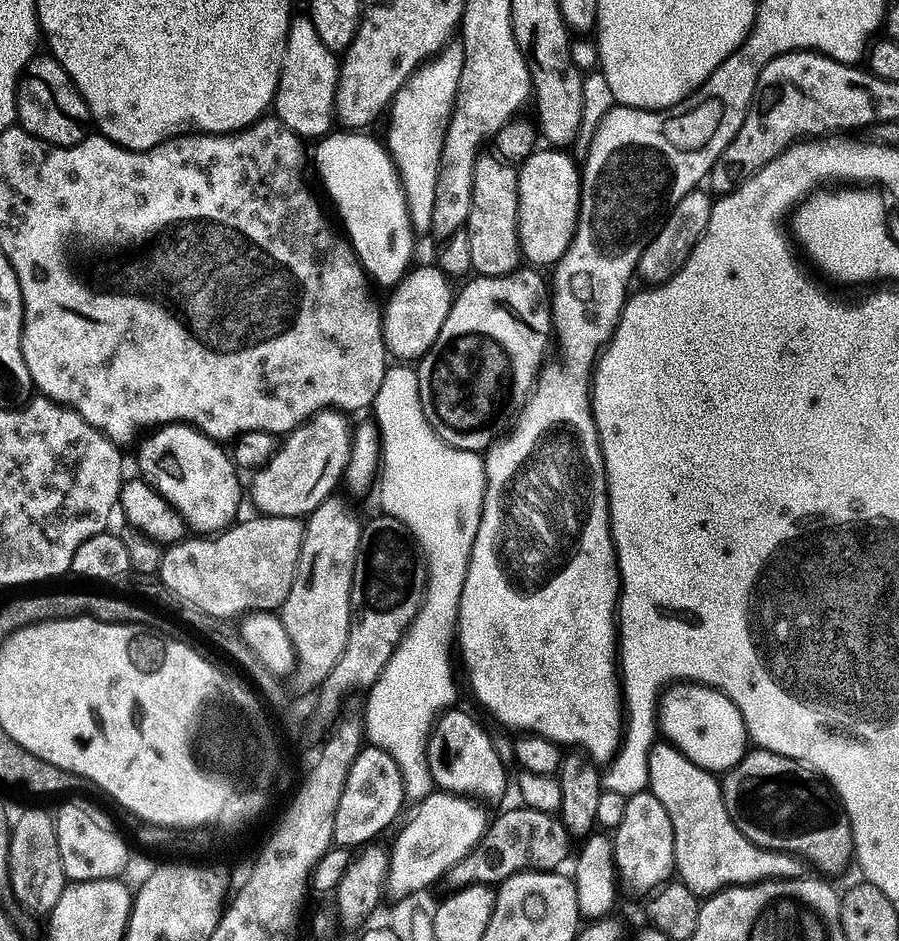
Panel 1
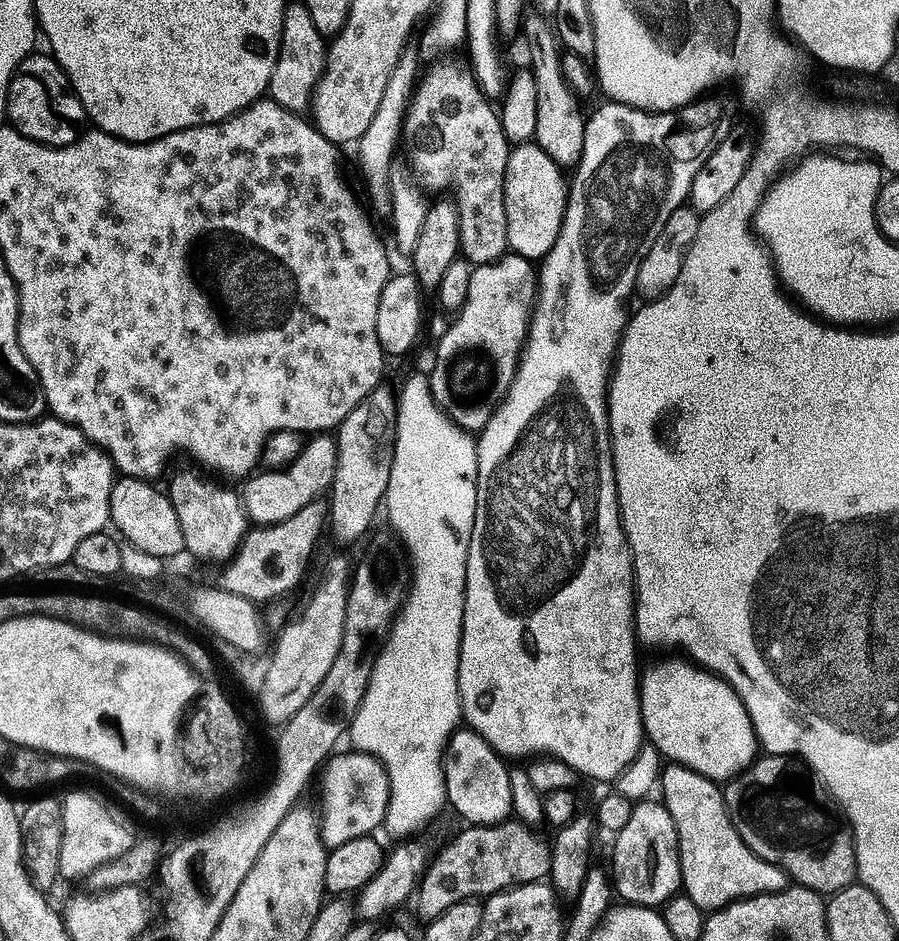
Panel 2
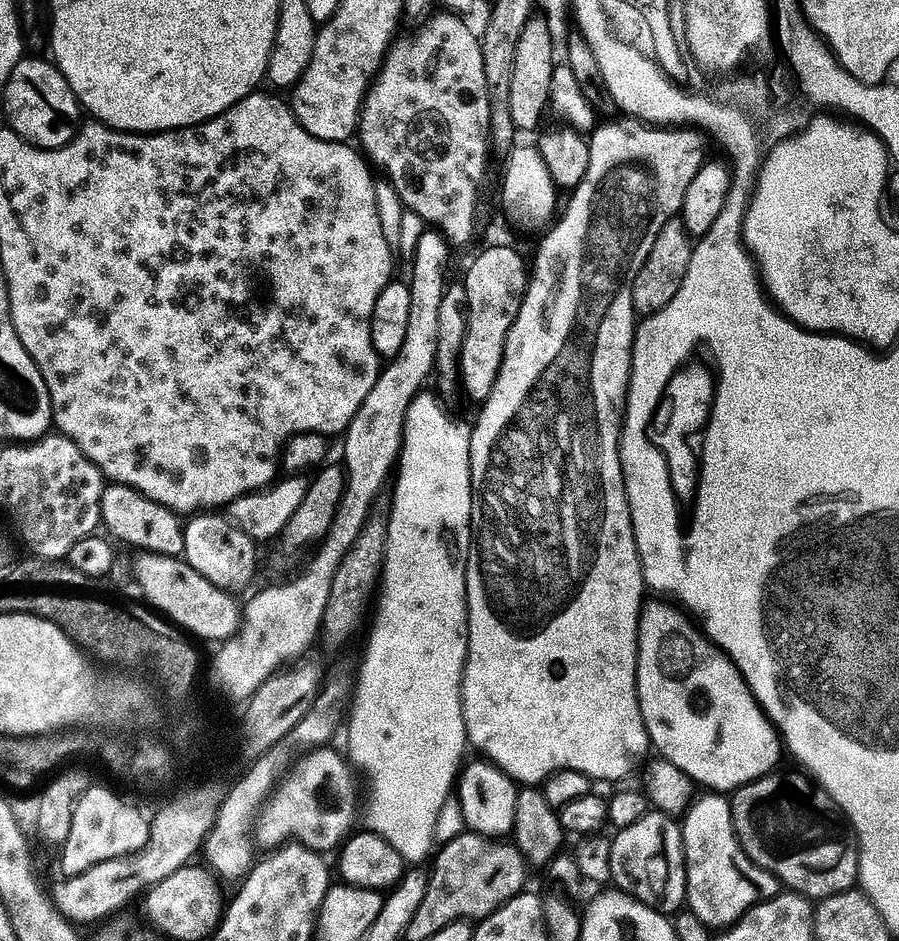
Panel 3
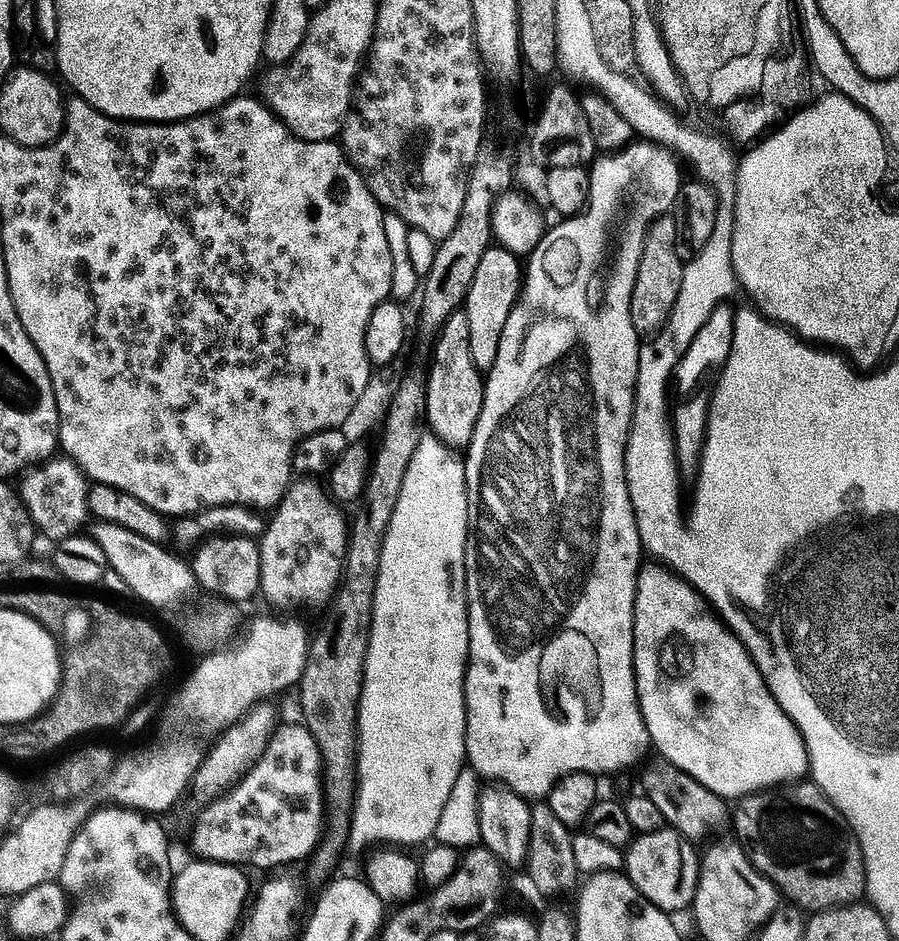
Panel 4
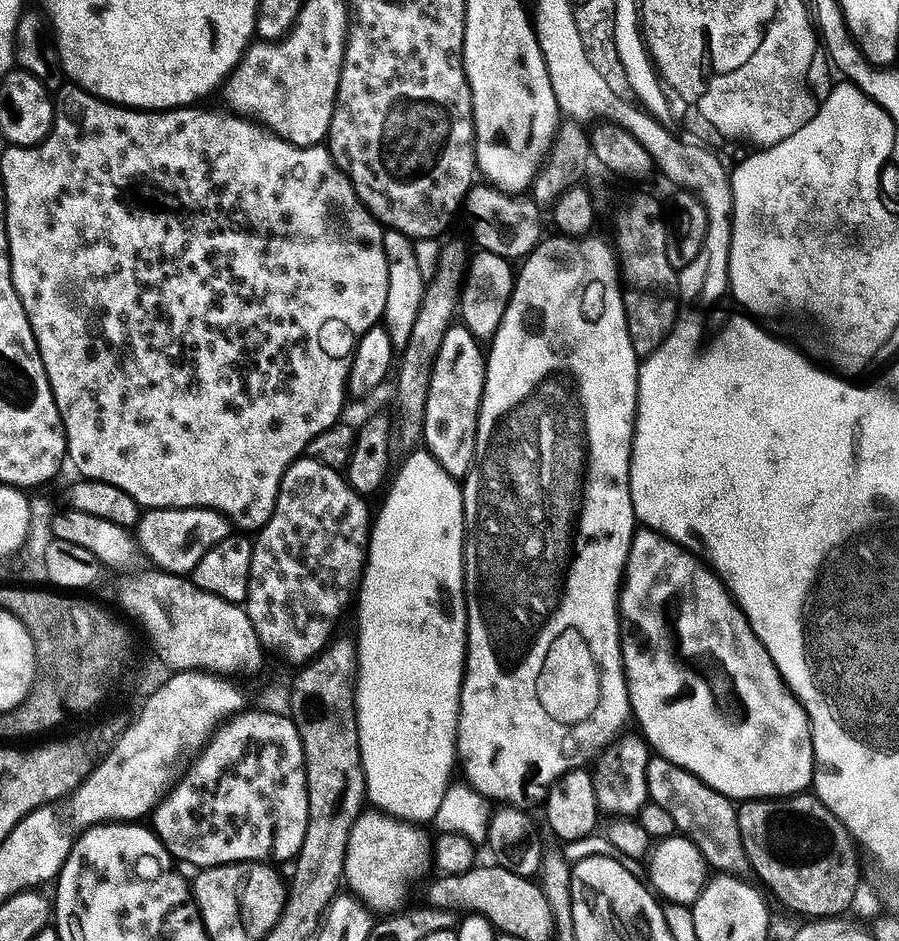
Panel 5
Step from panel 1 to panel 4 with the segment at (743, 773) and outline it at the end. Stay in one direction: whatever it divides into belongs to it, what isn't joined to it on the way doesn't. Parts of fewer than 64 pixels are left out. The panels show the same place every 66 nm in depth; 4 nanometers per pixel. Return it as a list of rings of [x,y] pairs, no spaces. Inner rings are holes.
[[[789,782],[755,792],[735,805],[735,816],[735,839],[789,905],[815,914],[865,899],[868,875],[856,831],[816,783]]]

